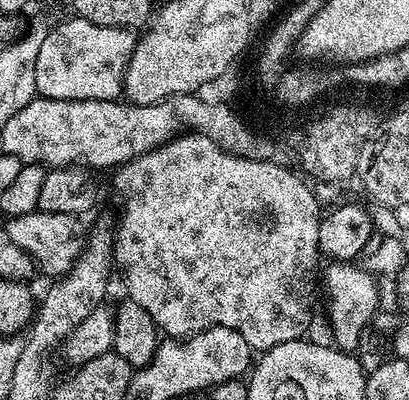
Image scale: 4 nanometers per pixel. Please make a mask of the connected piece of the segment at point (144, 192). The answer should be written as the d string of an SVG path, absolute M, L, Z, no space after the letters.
M188 131L176 135L159 148L140 154L135 160L122 165L114 174L115 188L123 199L123 213L119 216L119 229L114 229L117 272L123 275L126 295L146 311L158 331L167 338L190 338L210 328L232 328L249 342L252 350L266 350L281 346L281 342L293 342L304 335L311 320L311 303L315 300L315 271L320 271L319 222L321 205L315 189L302 180L298 171L282 168L274 159L248 160L243 156L222 150L199 132Z

